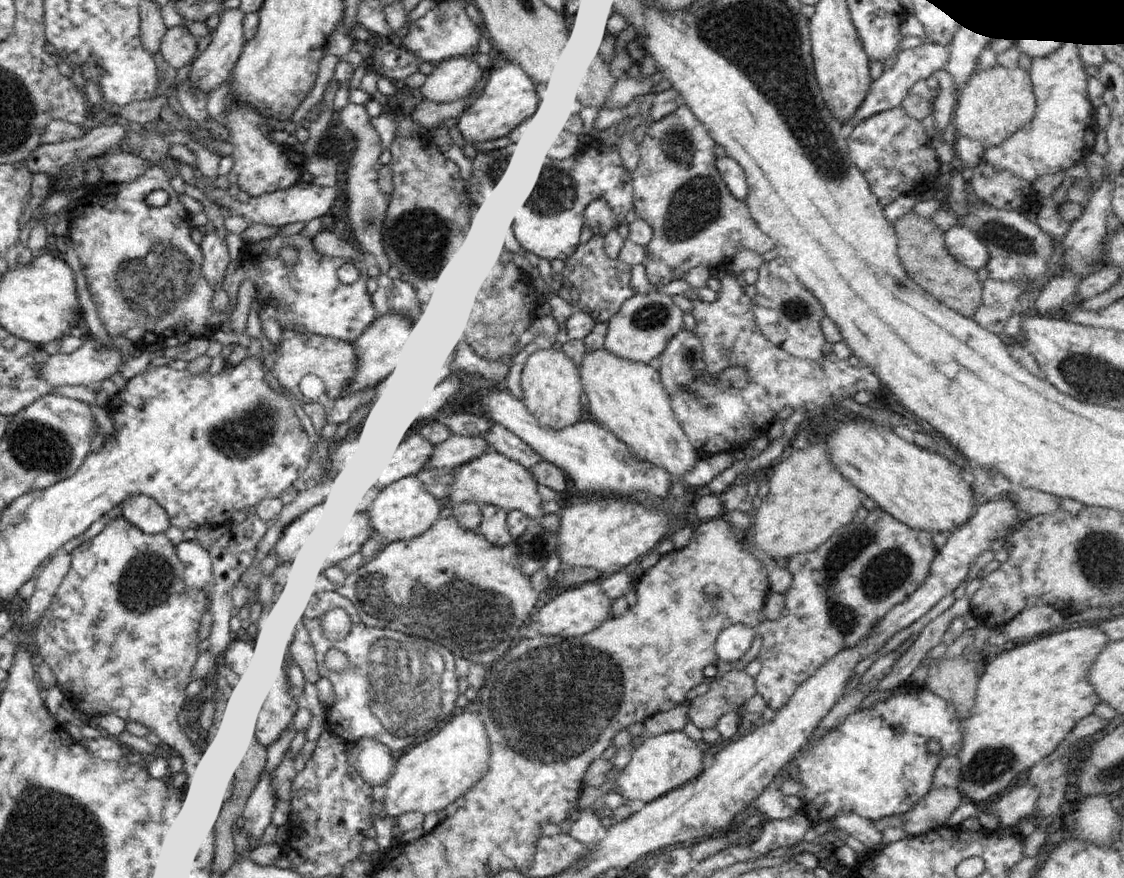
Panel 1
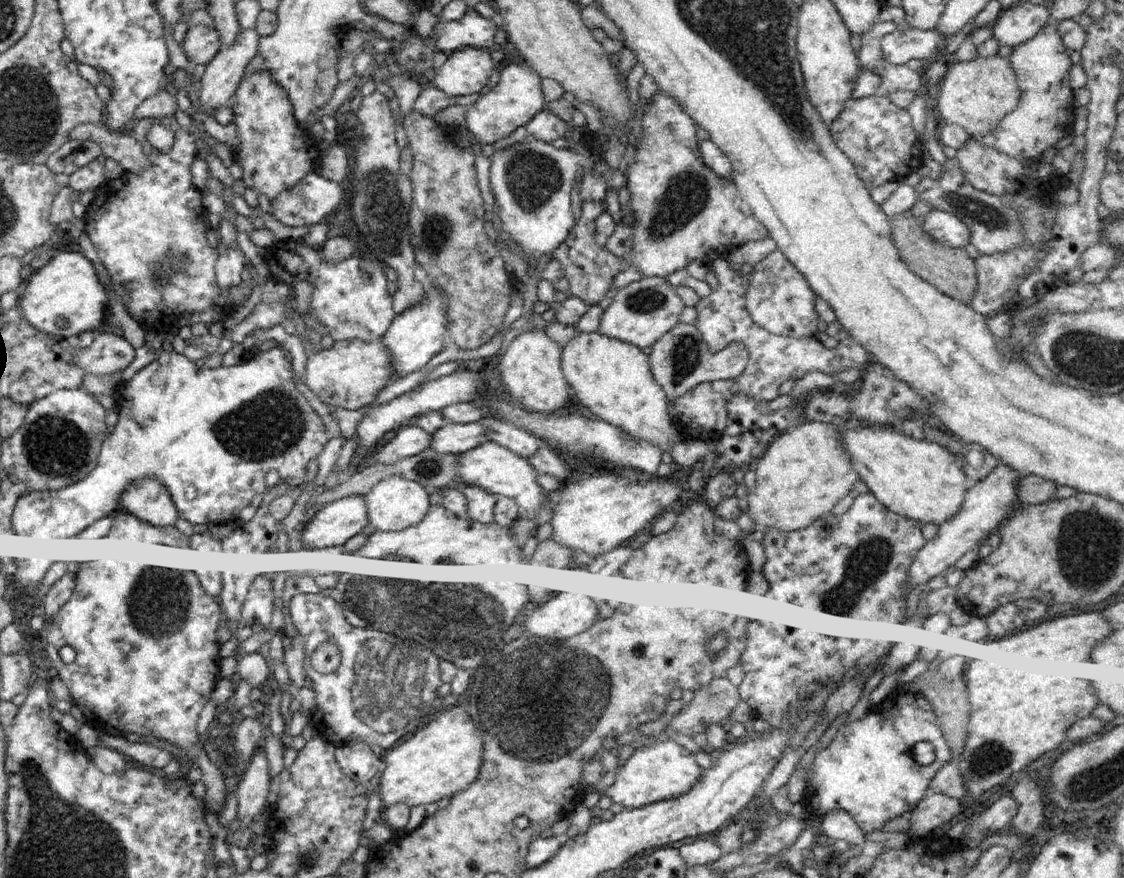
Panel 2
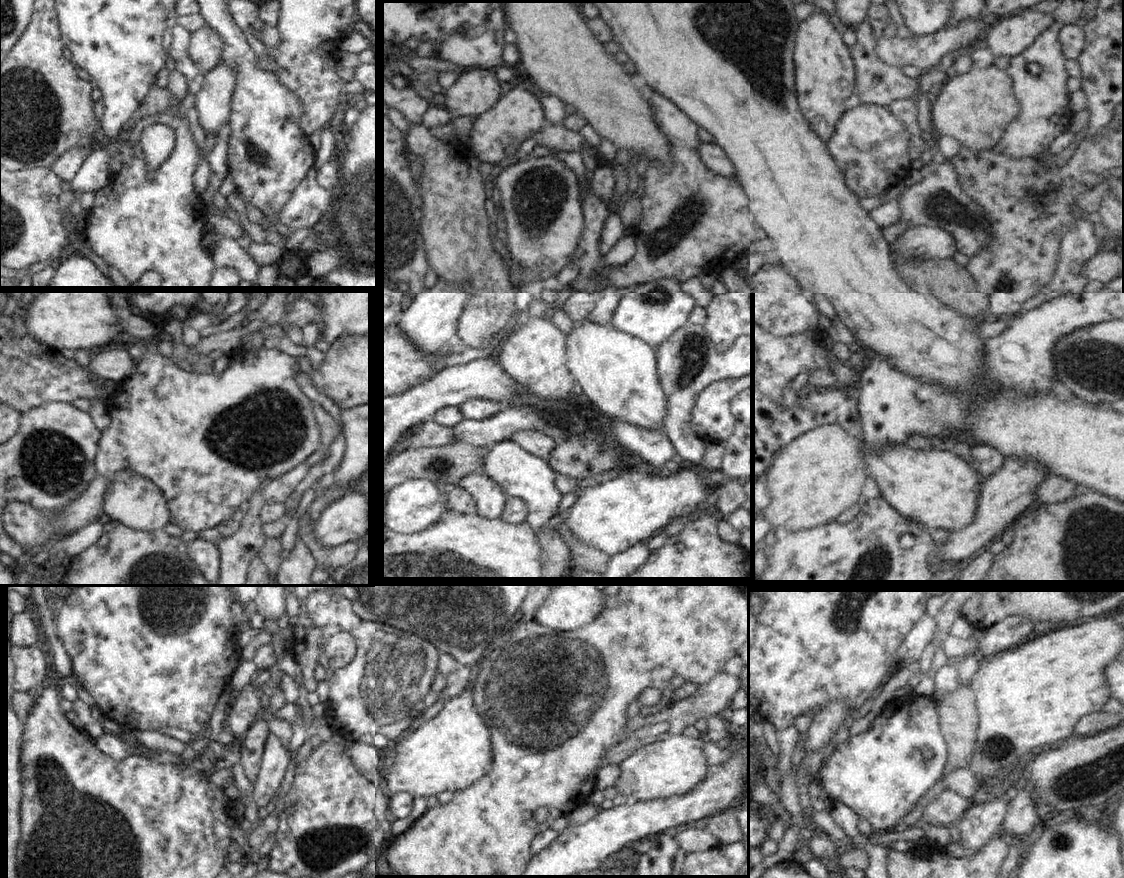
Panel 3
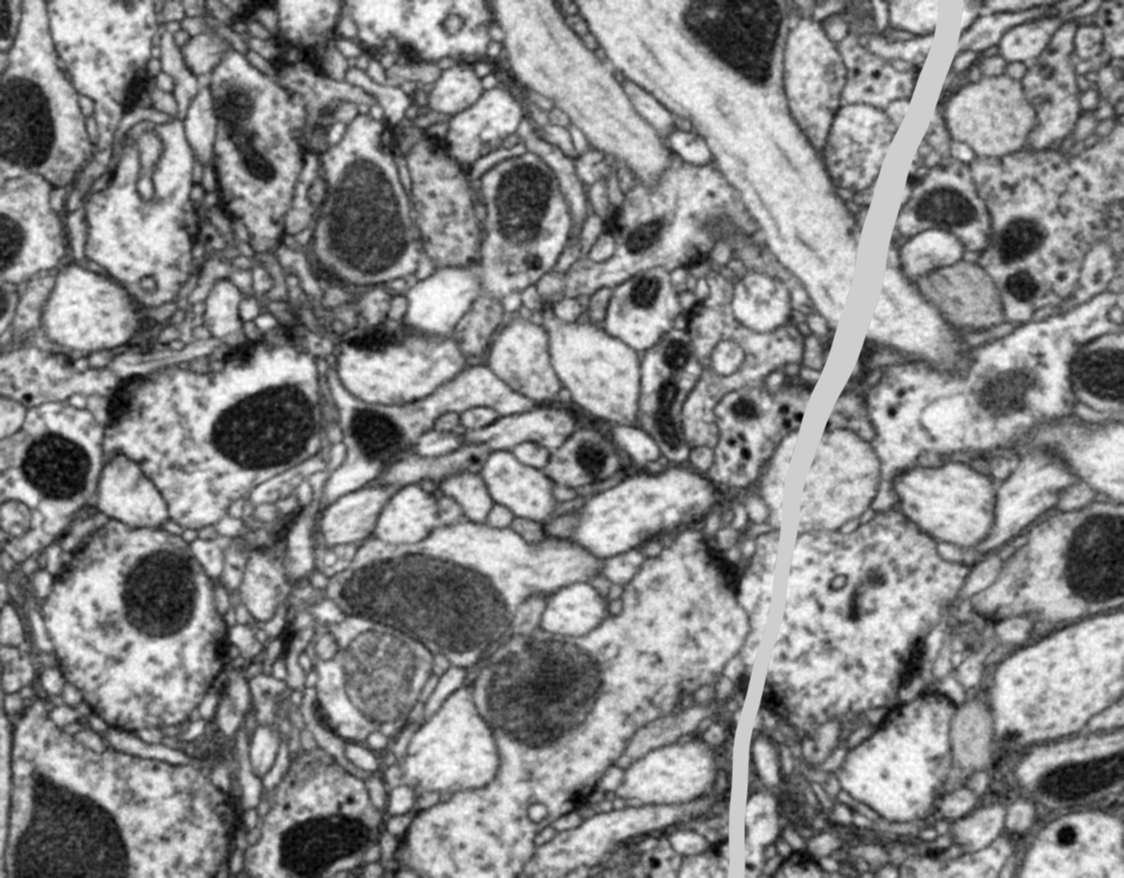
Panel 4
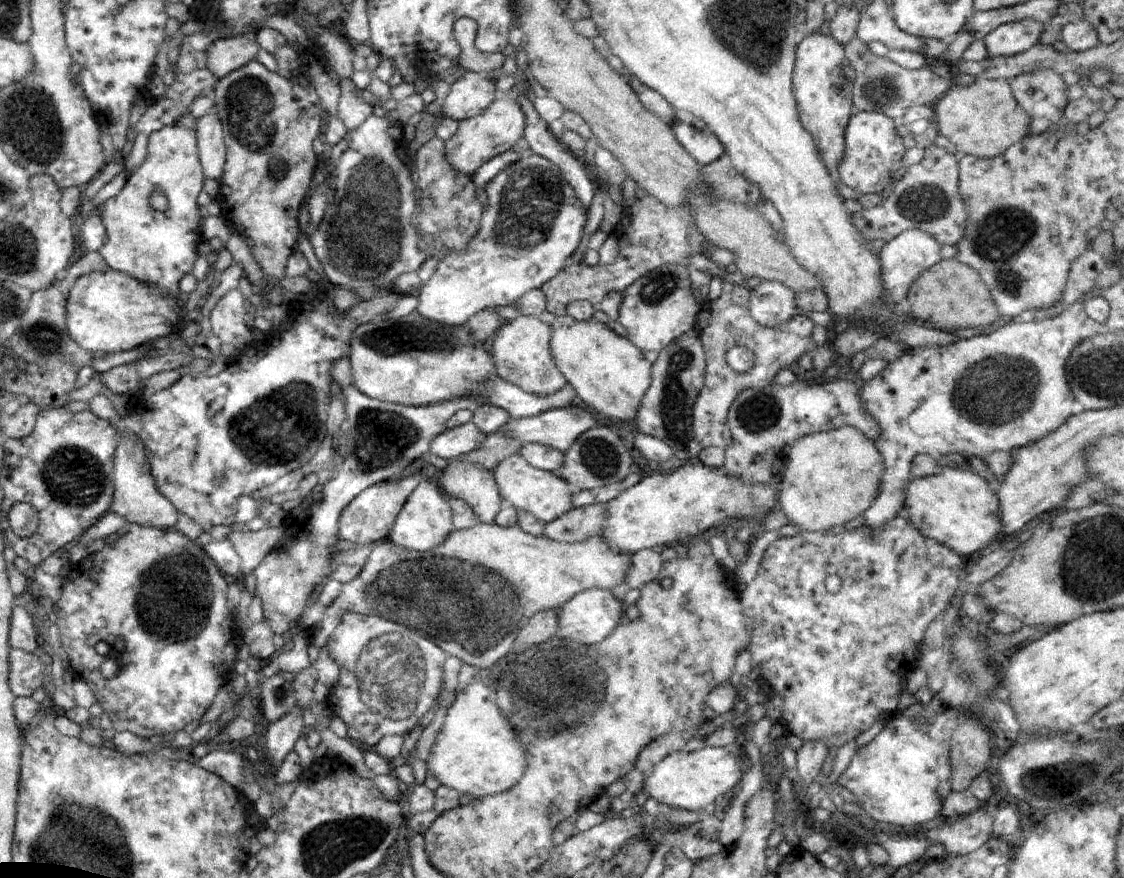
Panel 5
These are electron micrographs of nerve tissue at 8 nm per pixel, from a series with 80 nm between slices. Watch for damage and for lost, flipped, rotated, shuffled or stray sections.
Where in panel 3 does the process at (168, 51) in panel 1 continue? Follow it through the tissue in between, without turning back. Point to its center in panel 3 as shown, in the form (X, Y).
(206, 47)

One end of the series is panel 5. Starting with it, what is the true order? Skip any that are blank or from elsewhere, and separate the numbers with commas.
5, 4, 3, 2, 1

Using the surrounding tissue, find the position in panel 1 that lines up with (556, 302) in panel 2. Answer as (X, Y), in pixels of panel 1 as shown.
(567, 312)

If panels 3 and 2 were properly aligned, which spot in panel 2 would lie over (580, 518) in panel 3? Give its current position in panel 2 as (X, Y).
(573, 517)

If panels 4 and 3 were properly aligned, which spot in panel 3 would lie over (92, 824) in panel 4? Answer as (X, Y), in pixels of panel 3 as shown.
(107, 827)

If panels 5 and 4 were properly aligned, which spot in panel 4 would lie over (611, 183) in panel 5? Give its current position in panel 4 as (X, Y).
(601, 181)

